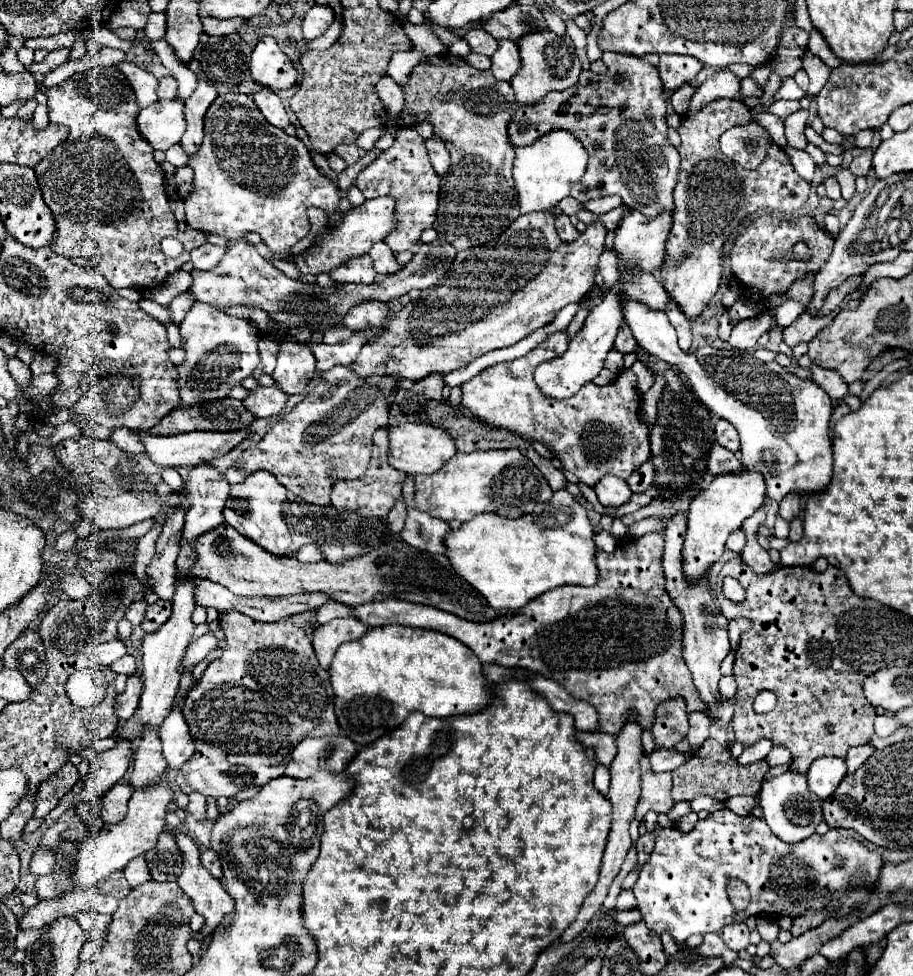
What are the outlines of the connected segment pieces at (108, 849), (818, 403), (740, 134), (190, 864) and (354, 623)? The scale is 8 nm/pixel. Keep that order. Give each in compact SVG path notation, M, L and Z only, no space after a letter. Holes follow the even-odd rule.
M164 776L156 786L150 786L144 790L134 788L134 794L128 802L126 818L116 824L104 824L94 840L86 840L80 846L78 856L76 856L76 870L72 876L74 892L98 886L100 882L108 880L112 872L122 870L132 858L142 856L144 852L152 850L156 846L158 834L164 832L164 828L166 828L164 816L166 816L166 810L168 810L168 804L172 802L172 798L174 798L174 792L170 790Z
M630 296L624 298L624 320L646 352L680 370L700 400L718 418L734 424L740 436L742 464L764 476L766 496L780 502L788 492L806 494L826 488L834 464L828 436L834 404L814 380L798 378L776 360L764 364L752 352L744 350L704 346L693 354L684 354L666 312L648 310Z
M750 120L750 124L744 124L744 126L734 126L730 130L726 130L722 136L720 136L720 148L722 152L738 162L740 166L744 168L752 168L756 170L764 158L766 158L766 152L768 148L774 144L772 136L768 134L768 130L764 126L760 126L758 122ZM746 138L758 138L760 140L760 146L758 146L758 152L756 154L748 154L746 148L744 148L744 140Z
M176 834L176 844L178 844L178 848L180 848L182 856L184 856L184 870L182 870L182 874L178 876L178 884L180 884L180 888L184 890L184 894L188 894L188 896L192 898L192 904L194 904L196 912L206 918L204 928L202 928L200 932L202 932L204 936L208 936L208 934L212 934L212 932L216 930L216 926L222 924L224 916L234 910L232 896L224 890L222 882L220 882L218 878L214 878L214 876L202 866L202 862L200 862L200 848L198 848L198 844L196 844L190 836L186 836L186 834Z
M336 618L314 630L314 648L322 668L330 668L330 662L340 644L358 640L368 628L358 618Z

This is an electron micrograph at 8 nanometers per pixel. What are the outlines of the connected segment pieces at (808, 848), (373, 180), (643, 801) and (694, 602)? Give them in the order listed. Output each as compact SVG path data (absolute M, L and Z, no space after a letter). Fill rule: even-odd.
M720 810L710 814L706 820L698 820L696 828L692 832L680 832L674 828L662 828L660 824L654 826L654 850L650 852L646 864L640 870L640 878L634 884L632 892L638 900L638 910L644 916L646 926L656 932L658 936L662 932L670 932L676 944L686 944L686 938L692 934L708 934L718 932L722 926L730 922L746 920L748 916L758 914L772 914L772 916L798 916L806 912L810 906L814 908L828 908L828 916L838 914L846 916L850 908L862 904L870 890L874 888L874 880L878 878L880 864L884 860L878 852L868 850L862 842L858 842L850 830L844 828L832 828L824 836L812 834L800 844L784 844L774 836L768 828L768 824L762 818L756 816L738 816L730 810ZM732 878L740 878L748 890L750 890L750 904L748 908L736 912L728 894L726 886ZM798 880L812 880L810 892L802 884L802 890L798 888Z
M400 128L392 148L384 150L370 166L366 166L358 174L358 180L356 180L356 186L362 190L366 198L378 198L388 194L396 198L398 228L384 240L394 252L412 250L414 244L420 240L422 230L432 228L436 220L440 176L434 172L424 144L426 140L414 128Z
M642 766L642 796L636 806L636 820L642 820L648 810L670 812L674 800L670 796L672 774L670 772L650 772L650 766Z
M674 514L668 520L666 532L664 532L664 576L666 576L666 592L682 612L684 620L684 636L682 636L682 658L686 666L692 672L692 680L696 686L696 692L702 696L702 702L706 704L706 710L712 718L712 722L720 726L728 726L734 712L734 702L728 698L722 698L718 682L722 678L720 664L726 658L730 650L728 640L728 620L718 612L718 606L714 604L714 596L708 588L708 578L700 582L688 582L682 574L682 544L686 534L686 518L682 514Z

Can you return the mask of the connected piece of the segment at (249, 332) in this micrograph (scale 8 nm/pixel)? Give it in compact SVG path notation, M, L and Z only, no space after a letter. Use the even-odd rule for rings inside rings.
M192 304L186 318L180 324L182 348L186 350L186 360L178 366L178 392L180 406L200 404L210 398L224 398L230 394L232 386L252 376L254 368L260 364L258 342L260 332L250 318L230 316L216 310L210 304ZM220 348L228 348L220 352Z

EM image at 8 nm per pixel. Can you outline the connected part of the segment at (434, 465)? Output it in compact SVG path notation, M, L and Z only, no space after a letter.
M398 424L390 428L390 456L388 462L406 472L406 474L434 474L438 472L446 460L450 460L456 454L454 440L450 434L446 434L442 428L426 426L426 424Z

